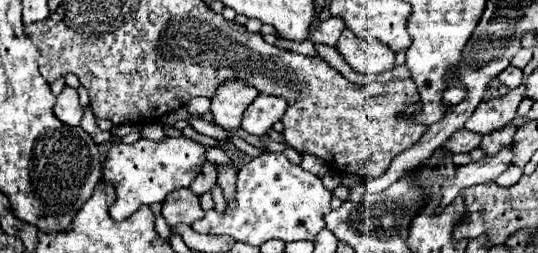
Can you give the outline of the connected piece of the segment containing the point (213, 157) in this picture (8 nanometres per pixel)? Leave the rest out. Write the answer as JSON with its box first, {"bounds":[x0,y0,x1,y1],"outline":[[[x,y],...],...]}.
{"bounds":[206,147,238,170],"outline":[[[209,147],[206,149],[206,158],[208,161],[218,164],[233,166],[235,170],[238,170],[237,166],[233,164],[232,160],[223,152],[219,147]]]}

